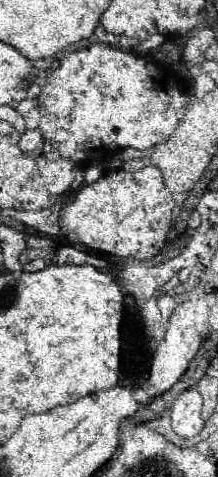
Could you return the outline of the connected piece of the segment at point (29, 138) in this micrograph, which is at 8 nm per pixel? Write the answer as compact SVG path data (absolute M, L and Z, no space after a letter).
M28 129L22 133L20 141L18 141L20 149L26 151L26 153L32 153L32 155L42 155L44 151L44 137L38 129Z

